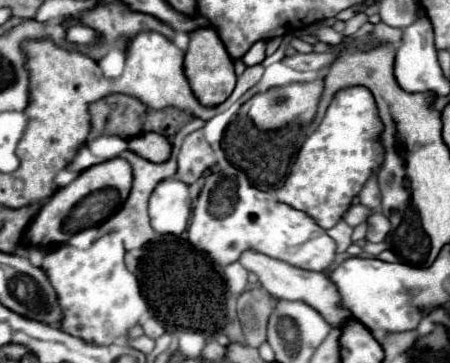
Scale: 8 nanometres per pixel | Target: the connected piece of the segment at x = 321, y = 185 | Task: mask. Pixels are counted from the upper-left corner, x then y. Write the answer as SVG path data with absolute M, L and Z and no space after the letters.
M361 84L339 90L325 112L323 124L303 146L285 184L275 192L275 198L305 212L323 230L329 230L343 218L353 196L357 196L365 182L381 168L385 154L381 132L383 122L371 90Z

